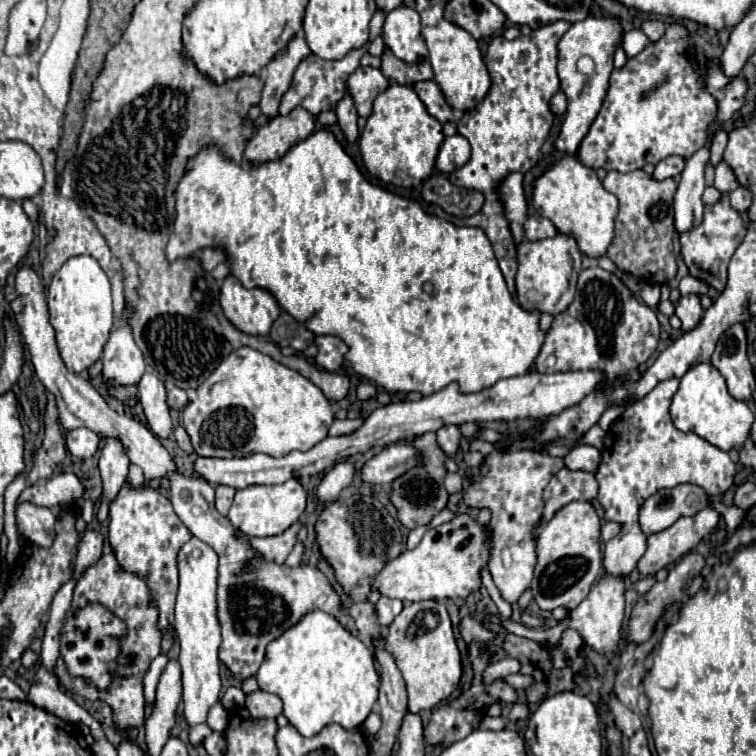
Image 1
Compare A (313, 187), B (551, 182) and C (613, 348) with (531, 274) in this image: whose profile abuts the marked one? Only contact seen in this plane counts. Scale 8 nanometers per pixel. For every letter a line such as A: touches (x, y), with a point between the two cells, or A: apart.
A: touches (526, 308)
B: touches (574, 240)
C: touches (573, 296)

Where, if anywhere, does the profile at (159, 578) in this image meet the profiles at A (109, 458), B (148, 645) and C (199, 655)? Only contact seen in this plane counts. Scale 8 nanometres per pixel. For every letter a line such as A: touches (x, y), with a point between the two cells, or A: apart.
A: touches (114, 500)
B: touches (146, 586)
C: touches (178, 583)

